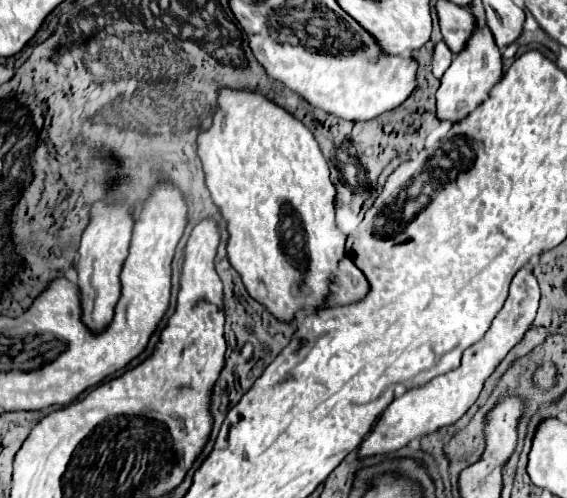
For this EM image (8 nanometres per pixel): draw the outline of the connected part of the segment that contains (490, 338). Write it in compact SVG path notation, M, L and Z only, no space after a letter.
M526 267L520 269L510 283L510 295L508 295L504 307L494 317L490 329L484 333L484 339L480 339L480 343L474 343L472 347L468 347L468 351L464 351L460 367L454 371L448 371L448 375L438 375L430 383L416 387L416 389L408 389L404 395L396 397L390 403L390 407L382 413L382 417L378 419L372 433L362 441L362 445L358 449L358 457L364 459L364 457L394 453L394 451L406 447L412 439L426 437L444 425L456 423L478 399L484 381L492 375L492 371L498 367L498 363L530 329L530 325L536 317L538 299L540 299L540 289L538 289L536 277L532 275L530 269L526 269Z

